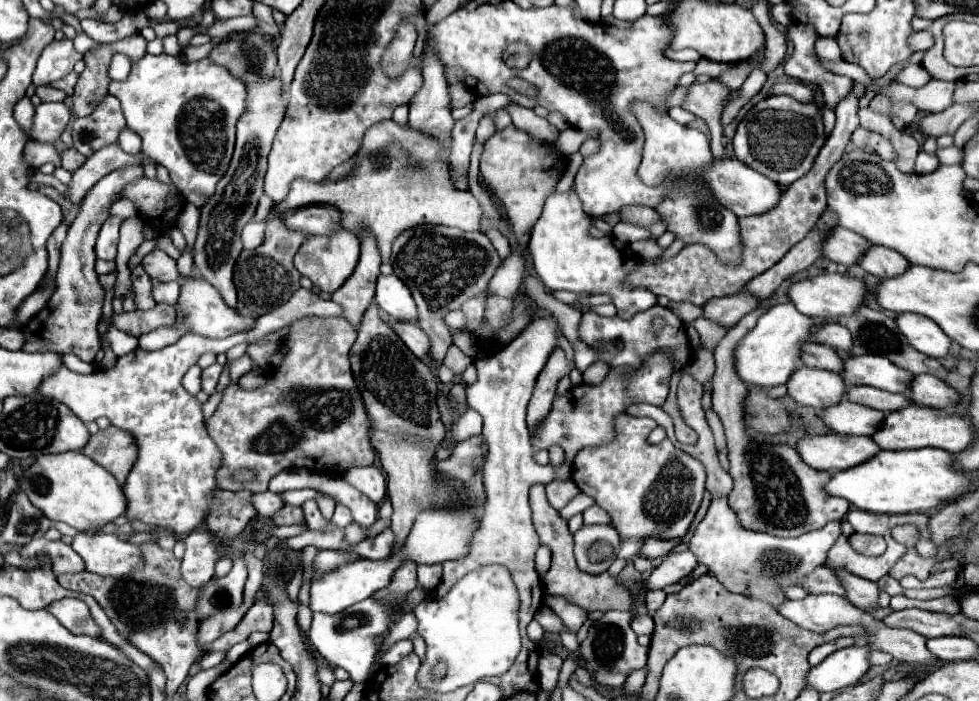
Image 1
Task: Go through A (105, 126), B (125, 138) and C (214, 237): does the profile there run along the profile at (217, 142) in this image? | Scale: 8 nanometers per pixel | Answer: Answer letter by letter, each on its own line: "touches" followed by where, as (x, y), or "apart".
A: touches (120, 107)
B: touches (137, 134)
C: touches (233, 149)

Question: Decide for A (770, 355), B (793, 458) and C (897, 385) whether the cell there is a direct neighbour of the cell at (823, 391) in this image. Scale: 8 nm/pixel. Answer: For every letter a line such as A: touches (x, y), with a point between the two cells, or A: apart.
A: touches (792, 373)
B: apart
C: touches (843, 380)

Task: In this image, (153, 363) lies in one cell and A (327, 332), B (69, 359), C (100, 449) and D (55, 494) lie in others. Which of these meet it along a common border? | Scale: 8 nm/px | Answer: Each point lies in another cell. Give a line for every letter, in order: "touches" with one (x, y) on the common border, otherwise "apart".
A: touches (218, 449)
B: touches (77, 371)
C: touches (136, 445)
D: touches (126, 499)

